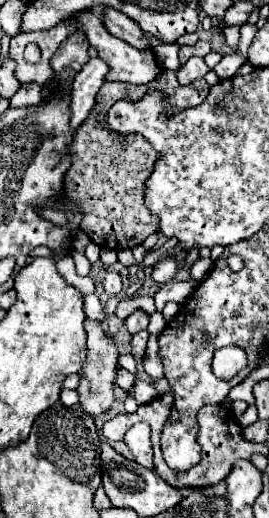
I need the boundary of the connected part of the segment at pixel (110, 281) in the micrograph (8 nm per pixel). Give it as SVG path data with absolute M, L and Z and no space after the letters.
M109 270L109 272L105 274L105 278L103 278L103 288L105 288L105 292L109 292L109 294L119 294L121 288L123 288L121 274L115 272L115 270Z

